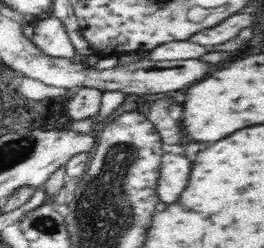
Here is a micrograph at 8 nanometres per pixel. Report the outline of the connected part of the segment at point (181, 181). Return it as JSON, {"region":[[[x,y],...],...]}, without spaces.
{"region":[[[164,153],[161,157],[160,173],[156,193],[162,203],[174,203],[188,183],[190,161],[186,157]]]}

